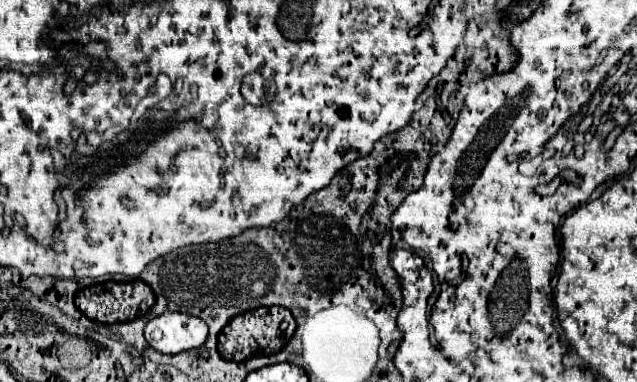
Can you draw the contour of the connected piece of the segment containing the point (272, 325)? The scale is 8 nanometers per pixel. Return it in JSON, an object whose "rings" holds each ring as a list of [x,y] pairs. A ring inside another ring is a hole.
{"rings":[[[265,306],[265,308],[255,308],[243,314],[237,314],[235,318],[229,320],[229,324],[221,330],[219,338],[217,338],[217,350],[223,358],[227,360],[235,360],[235,362],[243,362],[247,358],[253,356],[261,356],[261,354],[275,354],[279,352],[295,334],[295,318],[293,314],[283,308],[283,306]]]}

